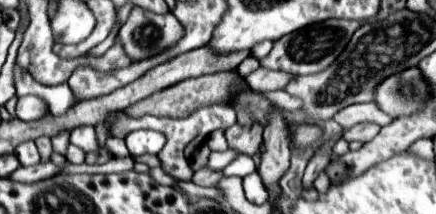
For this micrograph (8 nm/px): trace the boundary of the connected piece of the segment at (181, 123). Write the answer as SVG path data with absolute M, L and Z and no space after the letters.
M212 104L212 106L204 106L200 110L196 110L192 116L188 118L158 118L158 116L144 116L144 118L128 118L122 112L114 114L116 122L114 122L114 134L118 138L124 138L128 132L138 130L138 128L148 128L148 130L156 130L162 132L166 136L166 144L160 152L160 160L162 160L162 168L176 176L178 180L190 180L192 178L191 160L194 150L204 144L206 136L218 128L226 130L228 126L236 124L236 114L230 106L220 106L220 104Z

